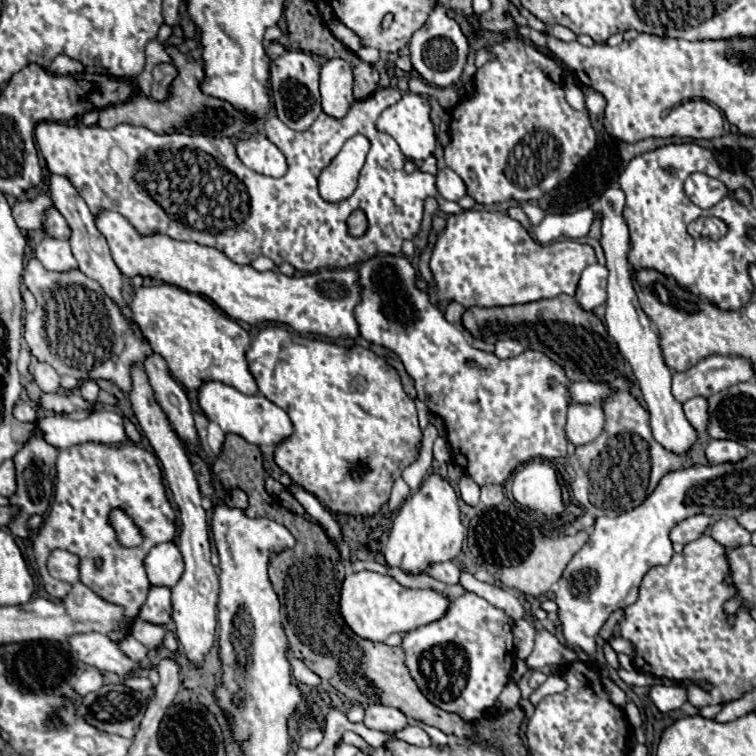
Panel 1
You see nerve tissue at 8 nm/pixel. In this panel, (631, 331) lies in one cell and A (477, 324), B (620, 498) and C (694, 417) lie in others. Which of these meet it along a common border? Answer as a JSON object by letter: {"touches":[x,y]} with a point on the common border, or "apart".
{"A":{"touches":[615,342]},"B":{"touches":[654,436]},"C":{"touches":[688,421]}}

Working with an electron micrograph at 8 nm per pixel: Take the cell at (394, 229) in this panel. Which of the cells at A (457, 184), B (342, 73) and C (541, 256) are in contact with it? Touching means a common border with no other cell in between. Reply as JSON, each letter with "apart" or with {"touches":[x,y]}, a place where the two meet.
{"A":{"touches":[440,194]},"B":{"touches":[338,117]},"C":{"touches":[454,214]}}

